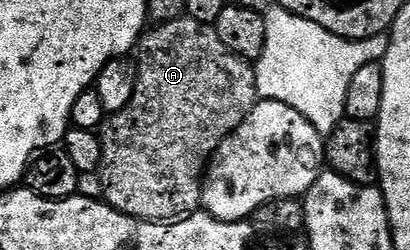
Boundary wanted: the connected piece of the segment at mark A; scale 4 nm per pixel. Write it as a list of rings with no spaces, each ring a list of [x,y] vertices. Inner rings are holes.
[[[187,16],[153,25],[135,47],[134,61],[134,96],[99,131],[102,160],[98,173],[104,189],[103,201],[142,222],[167,224],[183,220],[201,209],[202,179],[212,154],[257,104],[256,71],[249,59],[238,57],[218,40],[215,25]]]

